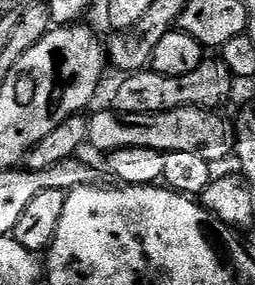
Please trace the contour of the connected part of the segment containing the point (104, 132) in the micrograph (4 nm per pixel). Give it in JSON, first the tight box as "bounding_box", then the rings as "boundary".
{"bounding_box":[86,106,232,164],"boundary":[[[185,106],[169,110],[163,114],[124,114],[117,109],[102,110],[90,118],[86,134],[98,150],[109,152],[135,146],[136,148],[156,148],[161,154],[168,152],[196,152],[212,164],[218,158],[221,148],[226,155],[232,150],[232,130],[221,118],[221,113],[201,110],[199,106]]]}

